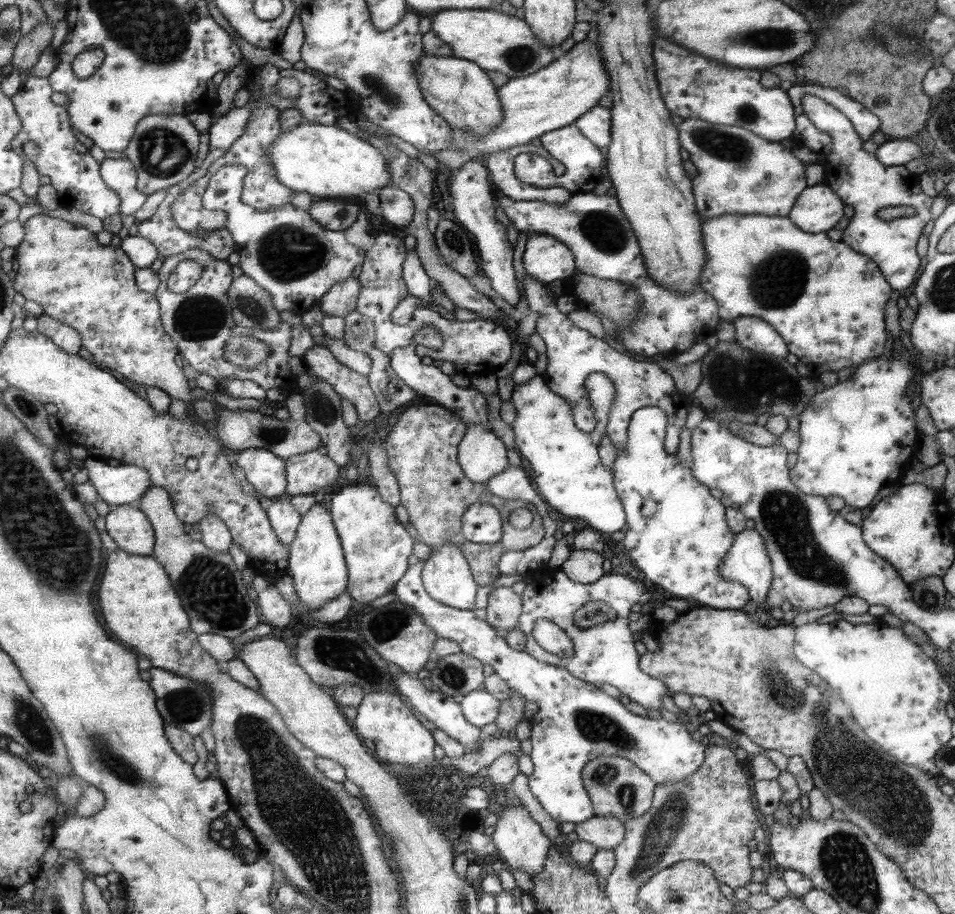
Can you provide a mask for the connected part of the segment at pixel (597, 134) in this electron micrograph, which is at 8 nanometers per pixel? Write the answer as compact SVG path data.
M595 106L587 114L583 114L575 126L581 130L583 136L587 136L595 146L603 148L611 144L611 110Z

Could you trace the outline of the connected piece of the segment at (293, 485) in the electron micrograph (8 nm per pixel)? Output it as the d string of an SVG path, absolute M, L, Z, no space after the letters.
M327 444L287 460L289 488L293 498L299 494L315 494L327 486L343 486L345 468L341 468L329 454Z

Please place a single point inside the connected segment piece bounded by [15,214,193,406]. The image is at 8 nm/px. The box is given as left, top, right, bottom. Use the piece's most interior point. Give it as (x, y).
(92, 287)

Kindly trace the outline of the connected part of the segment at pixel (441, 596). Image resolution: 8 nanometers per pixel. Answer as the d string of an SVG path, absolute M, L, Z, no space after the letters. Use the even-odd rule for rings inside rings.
M447 542L439 550L431 552L431 556L429 556L427 564L425 564L425 570L423 570L423 582L425 582L427 592L435 600L439 600L439 602L443 602L447 606L453 606L457 610L475 610L479 582L475 578L475 572L471 568L471 562L467 560L463 548L457 546L455 542Z

